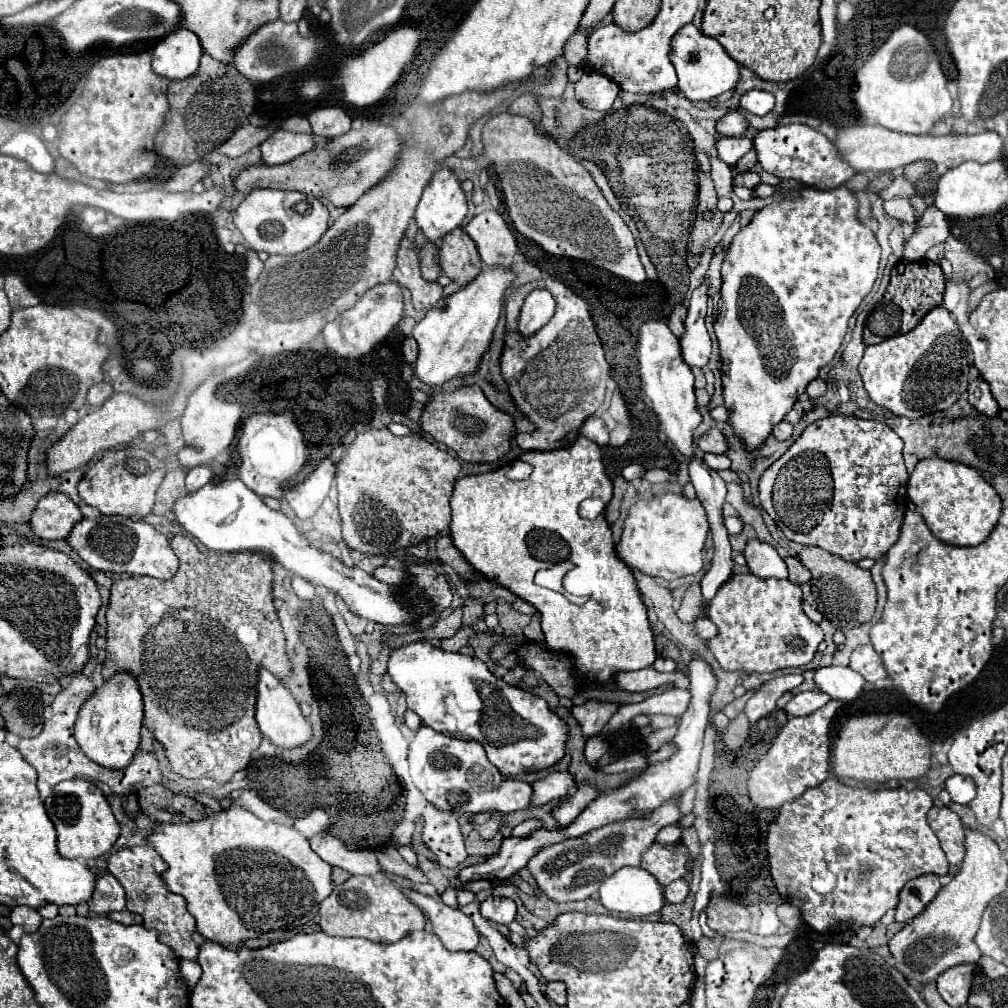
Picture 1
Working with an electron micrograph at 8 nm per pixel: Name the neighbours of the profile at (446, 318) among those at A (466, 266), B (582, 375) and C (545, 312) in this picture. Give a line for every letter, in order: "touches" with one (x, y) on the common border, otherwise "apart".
A: touches (473, 278)
B: touches (506, 296)
C: apart

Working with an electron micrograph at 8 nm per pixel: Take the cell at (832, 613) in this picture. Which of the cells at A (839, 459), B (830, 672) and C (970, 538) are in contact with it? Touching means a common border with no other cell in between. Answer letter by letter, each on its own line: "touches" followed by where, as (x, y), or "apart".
A: touches (831, 553)
B: apart
C: apart

